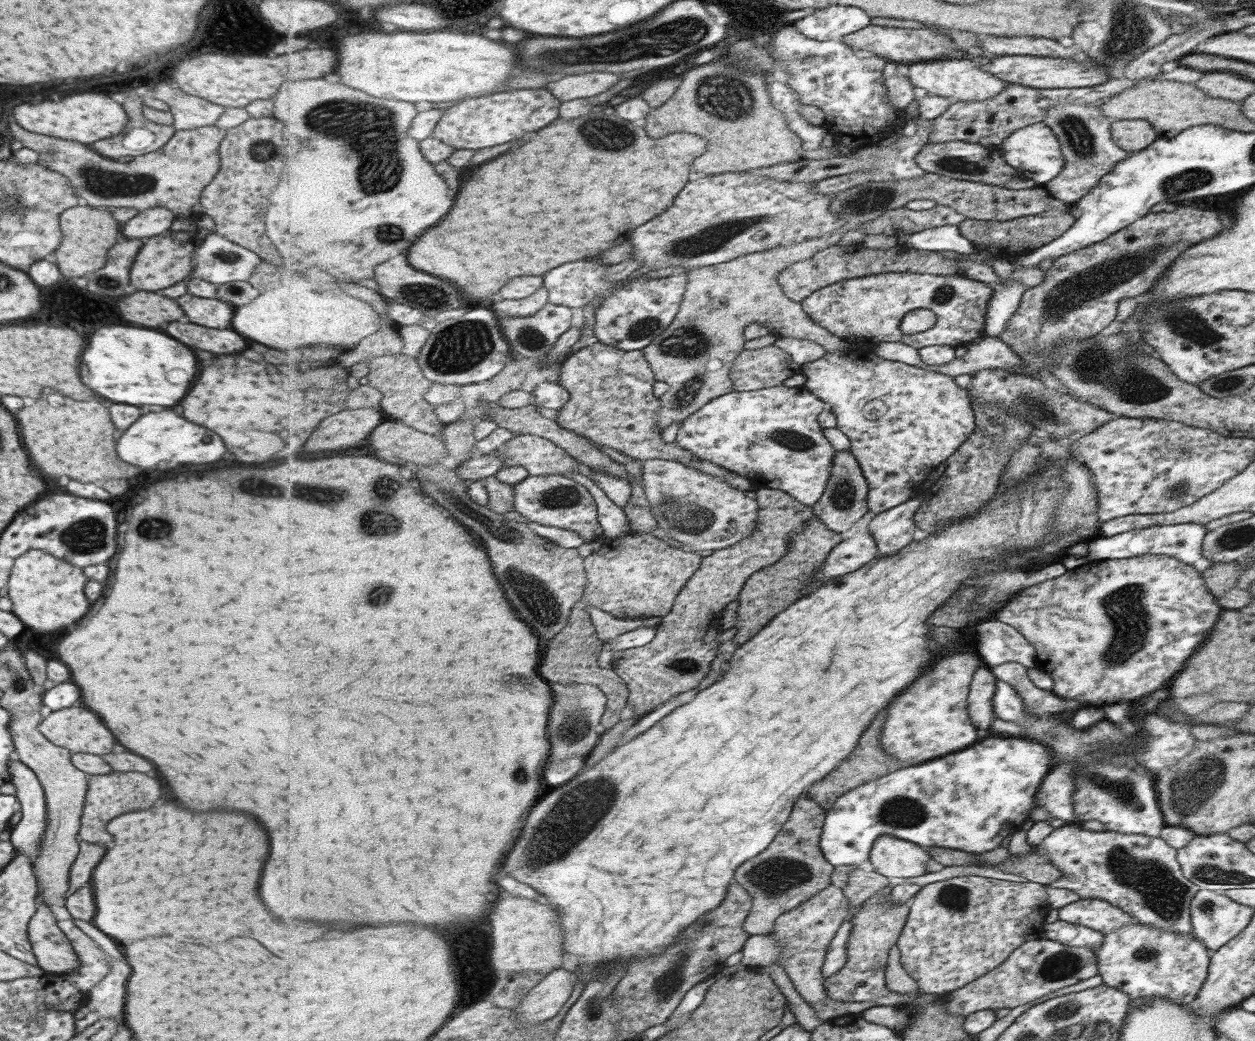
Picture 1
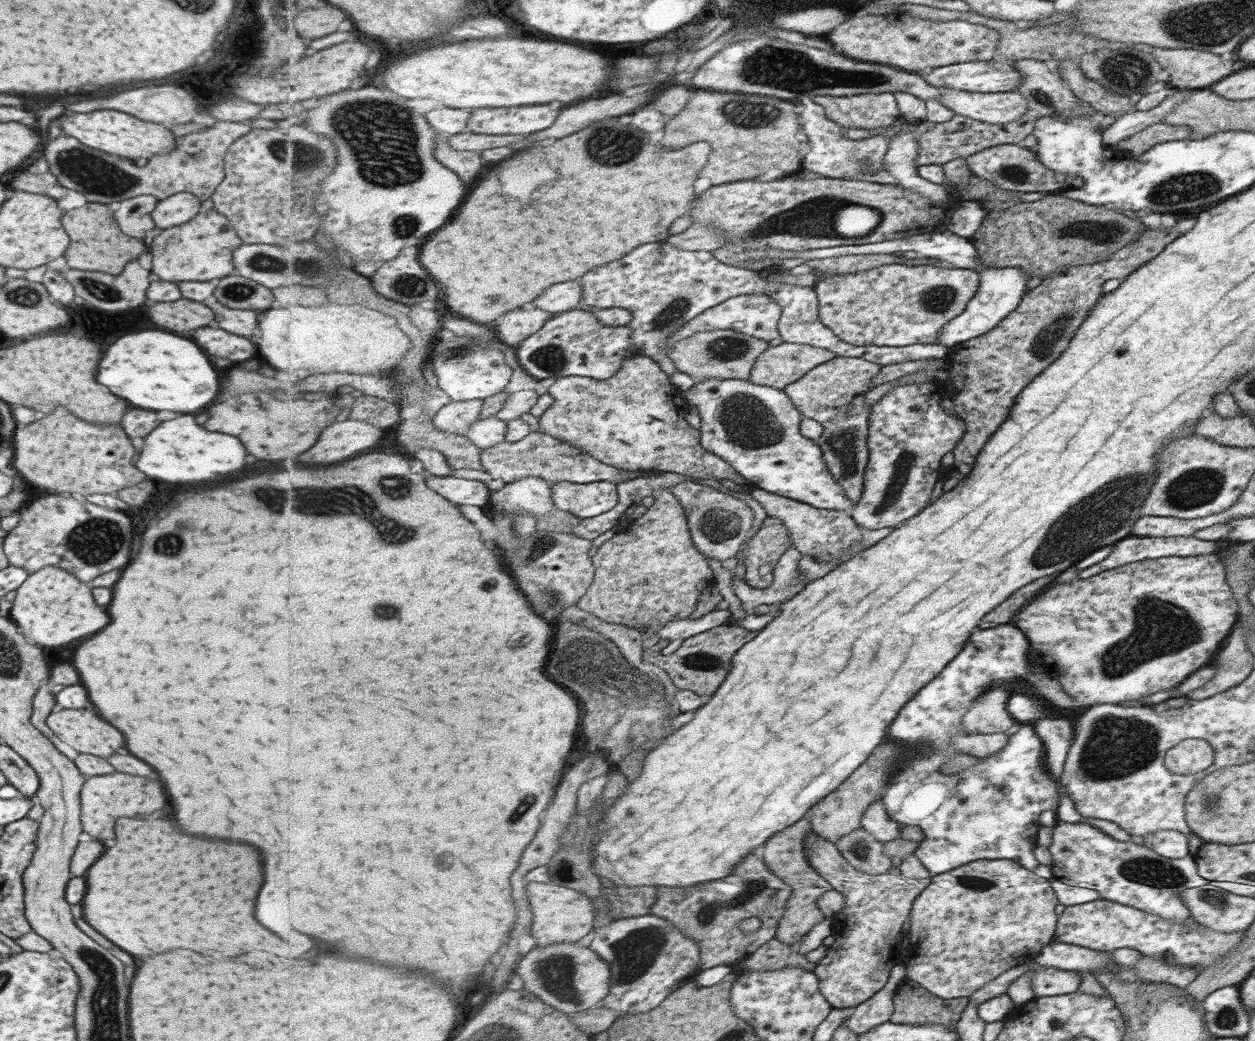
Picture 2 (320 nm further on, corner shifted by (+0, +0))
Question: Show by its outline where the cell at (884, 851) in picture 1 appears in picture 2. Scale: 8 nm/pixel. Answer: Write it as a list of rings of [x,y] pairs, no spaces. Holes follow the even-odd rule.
[[[883,798],[877,799],[865,811],[862,827],[871,831],[881,842],[891,842],[901,837],[901,824],[891,818]]]

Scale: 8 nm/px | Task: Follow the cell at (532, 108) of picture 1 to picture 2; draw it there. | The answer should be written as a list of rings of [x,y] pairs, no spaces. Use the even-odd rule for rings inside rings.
[[[539,104],[529,108],[481,108],[471,110],[468,132],[505,135],[531,134],[551,128],[563,104]]]

